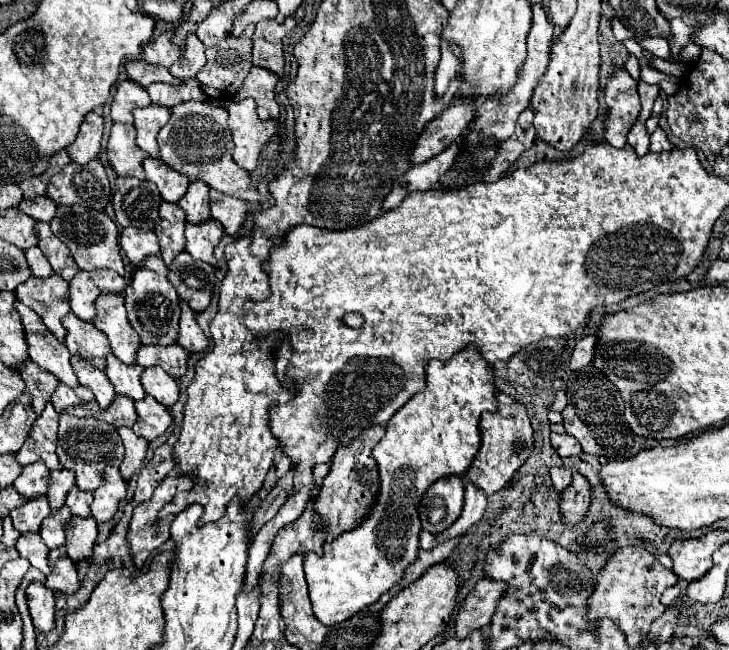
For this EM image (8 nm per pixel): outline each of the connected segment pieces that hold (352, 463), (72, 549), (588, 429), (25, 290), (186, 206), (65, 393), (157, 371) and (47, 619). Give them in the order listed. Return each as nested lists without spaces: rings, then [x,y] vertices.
[[[370,426],[370,430],[362,430],[362,436],[354,438],[354,442],[350,442],[350,446],[340,446],[336,450],[336,454],[332,458],[332,468],[330,468],[328,476],[324,478],[324,482],[322,482],[322,488],[320,488],[318,496],[314,498],[314,508],[316,508],[316,514],[318,514],[318,522],[322,526],[320,530],[326,534],[326,542],[332,542],[338,534],[358,526],[360,518],[374,504],[374,500],[378,496],[378,468],[376,468],[376,462],[374,462],[370,452],[382,436],[384,436],[384,426]]]
[[[92,516],[70,520],[66,526],[66,552],[74,564],[92,560],[96,534],[96,520]]]
[[[584,366],[582,370],[570,372],[568,378],[568,406],[562,410],[564,416],[564,428],[570,436],[574,436],[586,454],[598,454],[606,456],[610,460],[624,460],[632,456],[634,446],[634,434],[630,426],[626,426],[624,420],[624,406],[622,396],[618,394],[618,388],[602,374],[600,370],[594,370],[594,366]]]
[[[58,274],[50,278],[28,278],[18,290],[14,290],[18,300],[32,308],[48,326],[48,330],[64,344],[66,328],[62,326],[62,318],[70,312],[68,304],[68,282],[64,282]]]
[[[194,180],[188,186],[186,196],[178,202],[180,208],[186,212],[186,220],[190,224],[200,224],[210,218],[210,208],[208,208],[208,184]]]
[[[60,384],[60,386],[56,388],[56,392],[52,394],[52,404],[54,404],[56,412],[64,412],[64,410],[70,408],[70,406],[82,406],[82,404],[90,402],[92,398],[94,398],[92,392],[86,390],[86,388],[82,388],[82,386],[78,386],[78,388],[74,390],[74,388],[68,388],[68,386]]]
[[[160,366],[146,368],[142,372],[142,386],[146,394],[156,398],[166,408],[178,402],[178,382],[172,376],[168,376]]]
[[[32,582],[26,590],[28,596],[28,608],[30,608],[30,616],[34,620],[34,628],[38,632],[52,632],[56,628],[56,620],[54,620],[54,592],[48,590],[44,584],[40,582]]]

